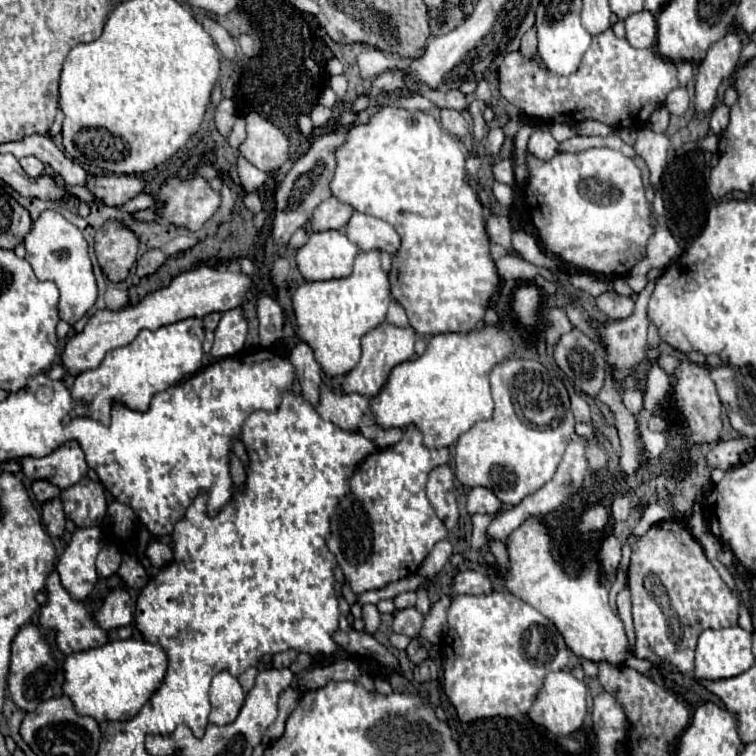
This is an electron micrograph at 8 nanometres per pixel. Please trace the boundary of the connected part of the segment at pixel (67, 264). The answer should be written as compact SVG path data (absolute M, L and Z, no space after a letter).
M44 210L40 218L32 224L32 230L26 234L24 246L26 246L26 260L32 264L36 278L50 280L58 286L60 318L68 324L80 320L94 306L98 296L96 280L92 274L92 262L88 256L88 244L82 232L72 222L68 222L60 212Z

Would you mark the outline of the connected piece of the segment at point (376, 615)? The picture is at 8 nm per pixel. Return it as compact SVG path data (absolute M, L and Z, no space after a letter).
M364 604L362 606L362 618L364 618L364 628L368 634L372 634L372 628L380 628L380 612L376 604Z

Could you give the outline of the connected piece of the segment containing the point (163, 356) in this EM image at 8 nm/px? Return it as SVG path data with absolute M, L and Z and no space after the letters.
M186 318L168 326L162 326L158 330L142 330L134 342L110 350L102 364L94 370L86 370L76 376L76 382L72 386L72 396L74 400L82 400L88 406L86 408L76 408L66 422L72 416L92 416L100 422L110 420L110 404L112 400L138 410L146 412L150 408L150 402L154 394L168 390L176 382L196 374L202 368L202 342L204 342L204 322L200 318Z

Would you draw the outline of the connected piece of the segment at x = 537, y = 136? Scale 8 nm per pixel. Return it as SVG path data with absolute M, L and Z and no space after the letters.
M538 128L528 140L528 150L536 158L542 158L542 160L550 160L558 152L558 148L560 148L560 144L554 140L550 130L546 130L546 128Z

